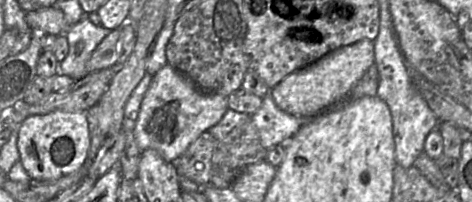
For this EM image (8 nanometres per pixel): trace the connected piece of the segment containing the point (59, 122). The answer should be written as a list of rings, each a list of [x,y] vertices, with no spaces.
[[[54,111],[30,115],[18,128],[20,161],[35,180],[55,180],[79,169],[86,161],[90,146],[86,112]]]

